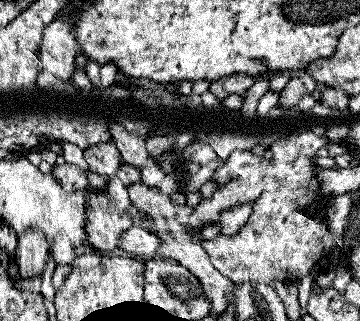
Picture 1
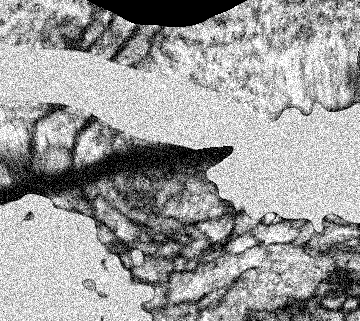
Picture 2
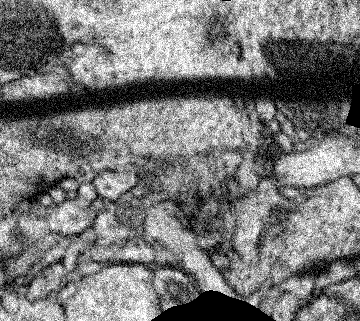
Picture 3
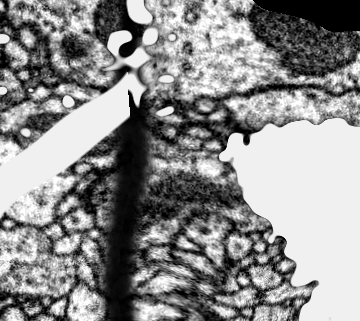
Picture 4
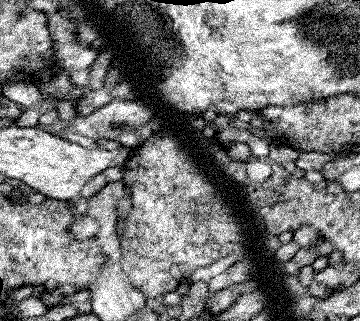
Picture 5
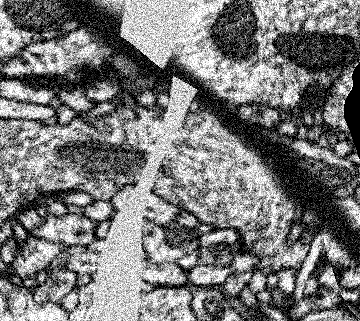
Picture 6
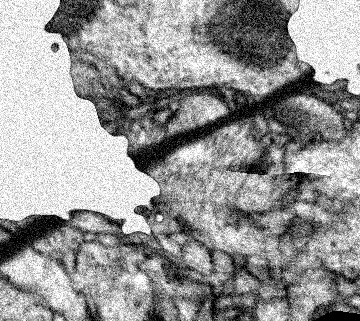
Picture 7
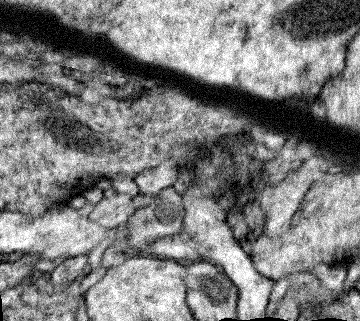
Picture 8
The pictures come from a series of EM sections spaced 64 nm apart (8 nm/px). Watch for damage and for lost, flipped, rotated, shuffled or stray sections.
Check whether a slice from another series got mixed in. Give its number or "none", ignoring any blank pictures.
none

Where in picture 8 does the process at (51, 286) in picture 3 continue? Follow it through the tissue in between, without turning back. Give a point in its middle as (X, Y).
(74, 268)

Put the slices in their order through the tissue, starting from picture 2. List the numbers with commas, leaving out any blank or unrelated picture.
2, 1, 8, 3, 6, 7, 4, 5

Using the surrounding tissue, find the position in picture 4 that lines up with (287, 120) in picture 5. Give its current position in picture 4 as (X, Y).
(252, 112)

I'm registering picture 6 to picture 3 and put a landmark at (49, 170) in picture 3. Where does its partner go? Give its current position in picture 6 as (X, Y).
(48, 180)

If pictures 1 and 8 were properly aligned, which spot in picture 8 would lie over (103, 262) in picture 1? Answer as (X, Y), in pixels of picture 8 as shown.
(146, 263)

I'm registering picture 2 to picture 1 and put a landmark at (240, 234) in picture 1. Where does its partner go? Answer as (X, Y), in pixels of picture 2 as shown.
(221, 305)

